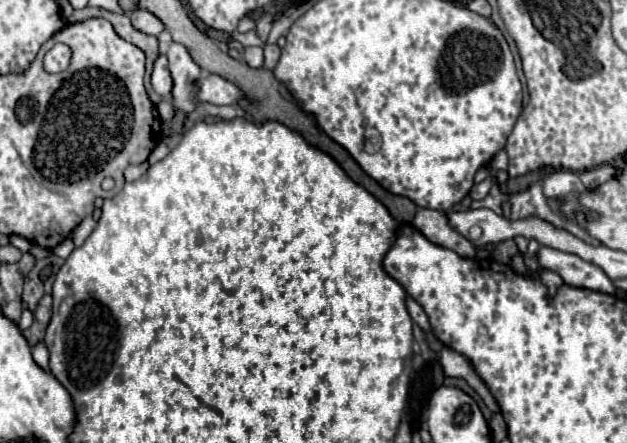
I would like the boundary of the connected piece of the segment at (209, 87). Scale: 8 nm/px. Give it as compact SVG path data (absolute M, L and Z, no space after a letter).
M208 75L198 81L198 97L196 101L206 101L214 105L232 105L244 99L246 93L240 91L234 83L218 77L218 75Z

